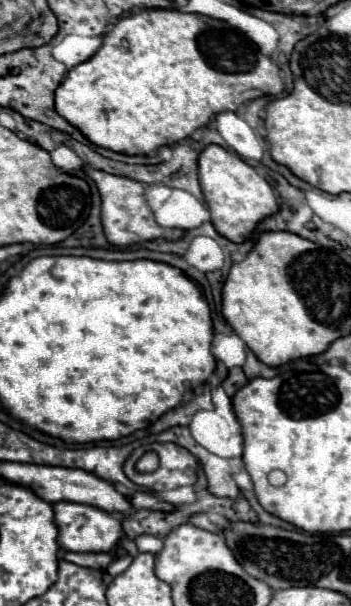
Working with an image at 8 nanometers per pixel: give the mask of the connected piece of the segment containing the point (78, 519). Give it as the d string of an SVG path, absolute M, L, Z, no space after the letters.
M67 501L55 503L55 523L59 527L59 545L67 551L113 553L115 549L119 549L119 543L123 541L121 519L91 505L67 503Z

